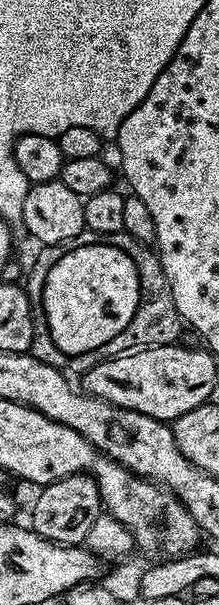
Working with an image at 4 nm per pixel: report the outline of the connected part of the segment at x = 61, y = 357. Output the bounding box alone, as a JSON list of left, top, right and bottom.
[28,229,183,376]

